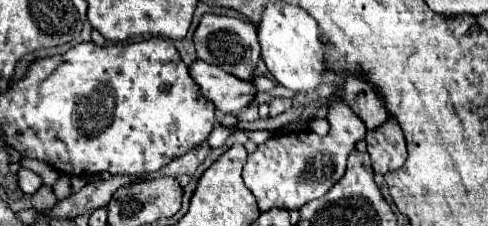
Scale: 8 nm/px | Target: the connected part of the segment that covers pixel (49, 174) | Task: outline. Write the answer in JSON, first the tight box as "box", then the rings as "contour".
{"box":[21,159,60,187],"contour":[[[23,159],[21,162],[22,168],[28,168],[41,176],[43,184],[53,187],[56,181],[60,178],[60,174],[51,166],[37,159]]]}

